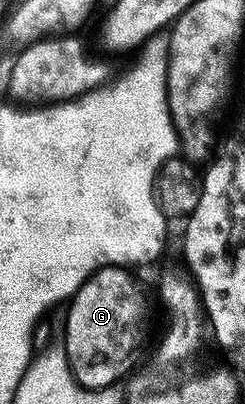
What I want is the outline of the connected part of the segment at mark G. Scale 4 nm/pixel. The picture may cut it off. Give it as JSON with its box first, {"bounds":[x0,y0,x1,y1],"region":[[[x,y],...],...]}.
{"bounds":[62,265,148,378],"region":[[[107,265],[86,279],[67,302],[68,318],[64,321],[62,348],[68,356],[73,378],[100,377],[103,373],[123,378],[133,368],[136,348],[144,341],[144,320],[148,317],[148,309],[144,306],[143,291],[128,273],[131,272],[127,268]]]}

